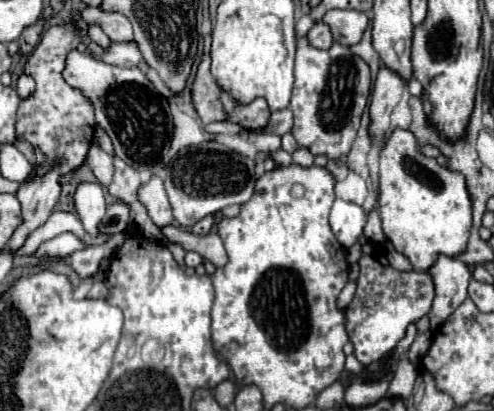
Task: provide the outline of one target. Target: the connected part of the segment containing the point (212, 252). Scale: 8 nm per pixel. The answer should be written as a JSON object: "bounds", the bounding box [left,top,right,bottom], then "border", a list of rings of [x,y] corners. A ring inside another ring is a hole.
{"bounds":[161,225,227,267],"border":[[[167,225],[167,227],[161,229],[161,233],[173,243],[181,243],[185,247],[185,251],[197,251],[203,259],[211,261],[215,267],[221,267],[227,261],[223,241],[221,241],[221,237],[217,235],[215,229],[207,235],[193,235],[193,233],[183,231],[175,225]]]}

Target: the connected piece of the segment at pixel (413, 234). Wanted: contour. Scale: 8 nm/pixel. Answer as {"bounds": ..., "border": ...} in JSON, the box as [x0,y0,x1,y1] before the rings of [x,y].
{"bounds":[379,129,471,271],"border":[[[393,129],[381,147],[379,163],[379,215],[385,237],[417,271],[427,271],[439,253],[455,257],[465,249],[471,229],[471,199],[461,173],[441,167],[419,151],[415,135]]]}

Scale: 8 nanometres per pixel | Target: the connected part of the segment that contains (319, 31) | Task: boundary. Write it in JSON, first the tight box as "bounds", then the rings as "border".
{"bounds":[309,23,333,49],"border":[[[317,23],[309,33],[309,41],[311,41],[311,45],[317,45],[319,49],[329,49],[329,45],[333,43],[333,35],[331,35],[329,25]]]}

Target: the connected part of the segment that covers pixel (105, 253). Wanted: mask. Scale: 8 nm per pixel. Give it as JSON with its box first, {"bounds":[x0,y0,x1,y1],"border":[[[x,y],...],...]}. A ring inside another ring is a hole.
{"bounds":[71,232,126,279],"border":[[[126,232],[114,235],[106,243],[97,246],[88,246],[83,251],[75,251],[71,255],[71,265],[73,269],[79,273],[81,279],[91,279],[99,265],[101,265],[101,259],[111,258],[113,253],[121,248],[126,238]]]}

